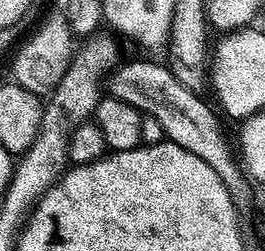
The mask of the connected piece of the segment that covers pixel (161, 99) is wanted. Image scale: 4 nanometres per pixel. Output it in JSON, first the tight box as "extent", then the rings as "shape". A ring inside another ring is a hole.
{"extent":[105,60,241,178],"shape":[[[131,60],[120,63],[106,77],[105,88],[109,91],[110,99],[120,100],[129,106],[133,106],[141,114],[157,118],[165,130],[167,139],[172,140],[177,146],[197,154],[201,162],[209,162],[213,170],[224,178],[232,178],[241,172],[237,160],[231,157],[231,150],[223,138],[223,132],[219,126],[220,117],[216,109],[206,104],[199,97],[200,93],[194,88],[186,88],[170,70],[166,63],[154,64],[151,60]]]}

